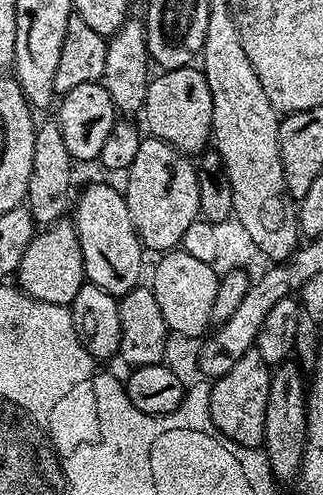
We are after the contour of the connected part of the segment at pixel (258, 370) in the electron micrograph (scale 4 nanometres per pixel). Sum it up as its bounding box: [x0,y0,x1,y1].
[211,349,272,447]

